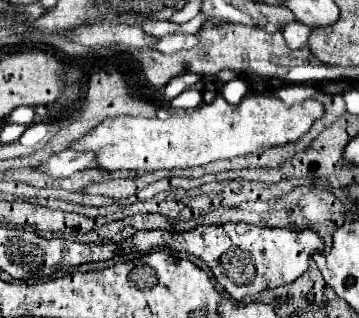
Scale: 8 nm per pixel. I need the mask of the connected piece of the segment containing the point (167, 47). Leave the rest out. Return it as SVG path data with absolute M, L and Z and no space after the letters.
M168 35L168 37L160 39L156 49L162 51L162 53L174 53L174 51L180 51L180 49L190 49L196 43L198 43L198 39L194 35Z

